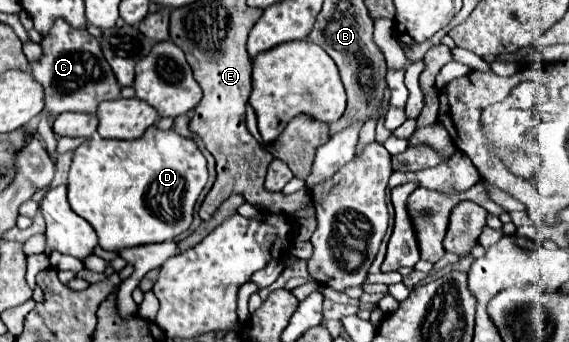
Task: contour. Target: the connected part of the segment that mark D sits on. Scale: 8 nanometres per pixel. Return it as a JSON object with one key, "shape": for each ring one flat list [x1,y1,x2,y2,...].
{"shape":[[151,126,137,140,105,140,101,136,93,136,81,144,73,154,69,170,69,204,75,214,95,228,101,248,119,252,123,248,167,242,189,230,193,222,193,206,205,184,207,160,199,152,197,144,173,130,159,130]]}

